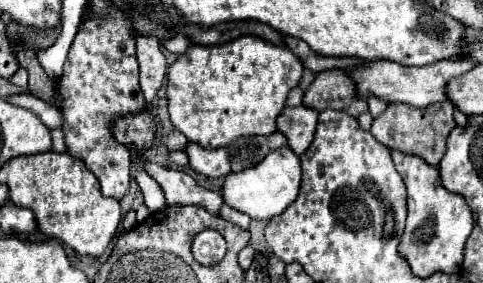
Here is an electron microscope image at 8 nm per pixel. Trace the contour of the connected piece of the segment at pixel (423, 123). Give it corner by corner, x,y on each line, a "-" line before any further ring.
450,100
430,104
422,110
418,110
414,106
394,102
394,104
388,104
388,108
378,118
374,118
374,124
372,124
370,132
384,146
398,148
398,150
408,152
408,154
418,154
428,164
438,166
438,162
442,160
442,156
446,152
446,140
450,136
450,130
456,126
456,122
452,118
452,108
454,106
452,106

